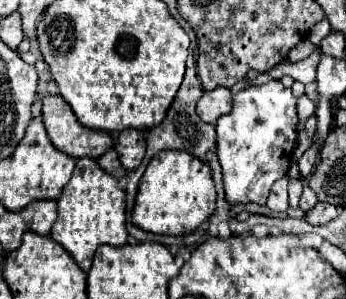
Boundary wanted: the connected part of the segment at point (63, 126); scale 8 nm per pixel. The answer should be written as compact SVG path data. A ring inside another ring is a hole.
M59 95L43 97L43 121L51 143L73 159L99 159L113 147L113 139L107 131L83 127L69 103L65 103Z

